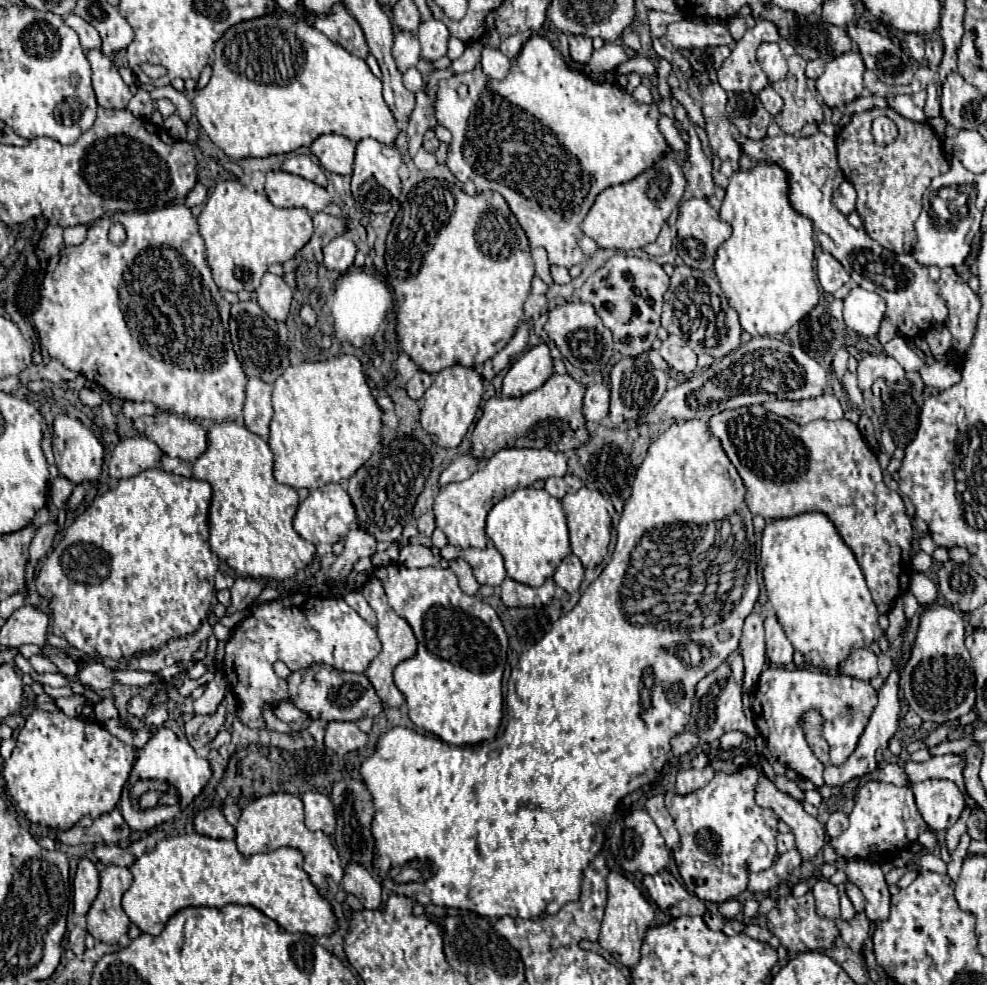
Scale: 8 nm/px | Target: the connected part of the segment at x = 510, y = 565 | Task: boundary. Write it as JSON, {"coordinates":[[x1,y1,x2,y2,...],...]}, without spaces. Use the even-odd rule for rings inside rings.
{"coordinates":[[525,487,513,491,509,497,501,499,487,515,487,537,493,541,497,551,505,559,505,569,507,575,519,583,539,587,543,585,545,579,553,577,559,561,571,553,569,549,569,535,567,535,567,523,565,523,565,513,561,507,561,501,551,497,545,489,535,489,535,487]]}

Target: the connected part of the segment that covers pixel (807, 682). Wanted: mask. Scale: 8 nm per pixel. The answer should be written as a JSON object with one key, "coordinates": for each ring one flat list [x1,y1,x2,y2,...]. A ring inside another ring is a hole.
{"coordinates":[[767,667,763,669,755,697,763,707,763,717,767,721,767,747,771,753,795,769,801,777,813,781,817,787,823,785,823,765,811,751,805,733,801,731,801,717,809,711,817,711,823,717,823,739,829,743,829,757,833,765,845,763,845,759,855,751,859,735,863,733,873,707,877,705,877,691,861,679,847,675,829,675,823,671,809,671,797,667]]}

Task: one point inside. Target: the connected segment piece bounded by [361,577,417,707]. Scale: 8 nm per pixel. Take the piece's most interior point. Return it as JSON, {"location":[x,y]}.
{"location":[399,643]}

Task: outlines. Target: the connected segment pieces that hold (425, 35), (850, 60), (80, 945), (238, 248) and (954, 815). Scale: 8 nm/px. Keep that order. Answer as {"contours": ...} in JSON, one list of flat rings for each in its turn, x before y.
{"contours":[[[429,19,419,25,419,43,421,43,421,55,427,61,435,61,443,55,447,55,447,37,449,31,439,19]],[[857,49,843,53,825,65,825,73,817,79,817,93,831,109,843,107,863,91,863,57]],[[75,927,68,935,68,948,75,954,81,955,85,950,84,939,87,931,81,927]],[[235,179,217,183,197,223,217,287,233,293,255,291,269,265,289,261,313,235,311,215,305,209,275,207,265,193,251,191]],[[945,779,921,781,911,785,911,789,915,793,919,815,935,833,955,825,955,821,965,809,965,799,953,781]]]}

